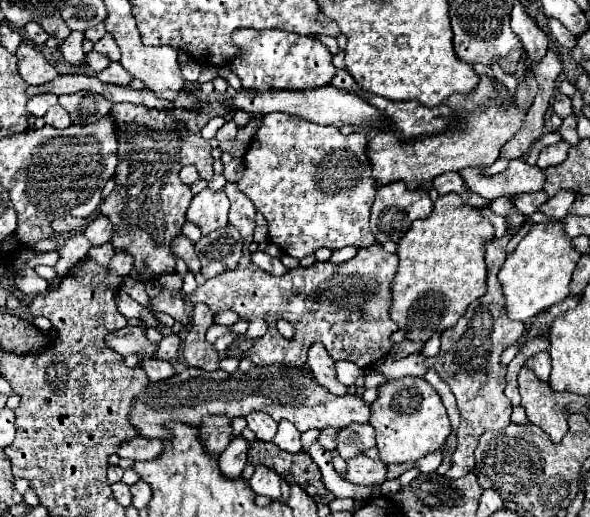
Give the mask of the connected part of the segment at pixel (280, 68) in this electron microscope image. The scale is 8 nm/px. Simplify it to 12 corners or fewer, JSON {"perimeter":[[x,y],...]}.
{"perimeter":[[237,29],[229,65],[243,89],[305,91],[337,69],[323,43]]}

